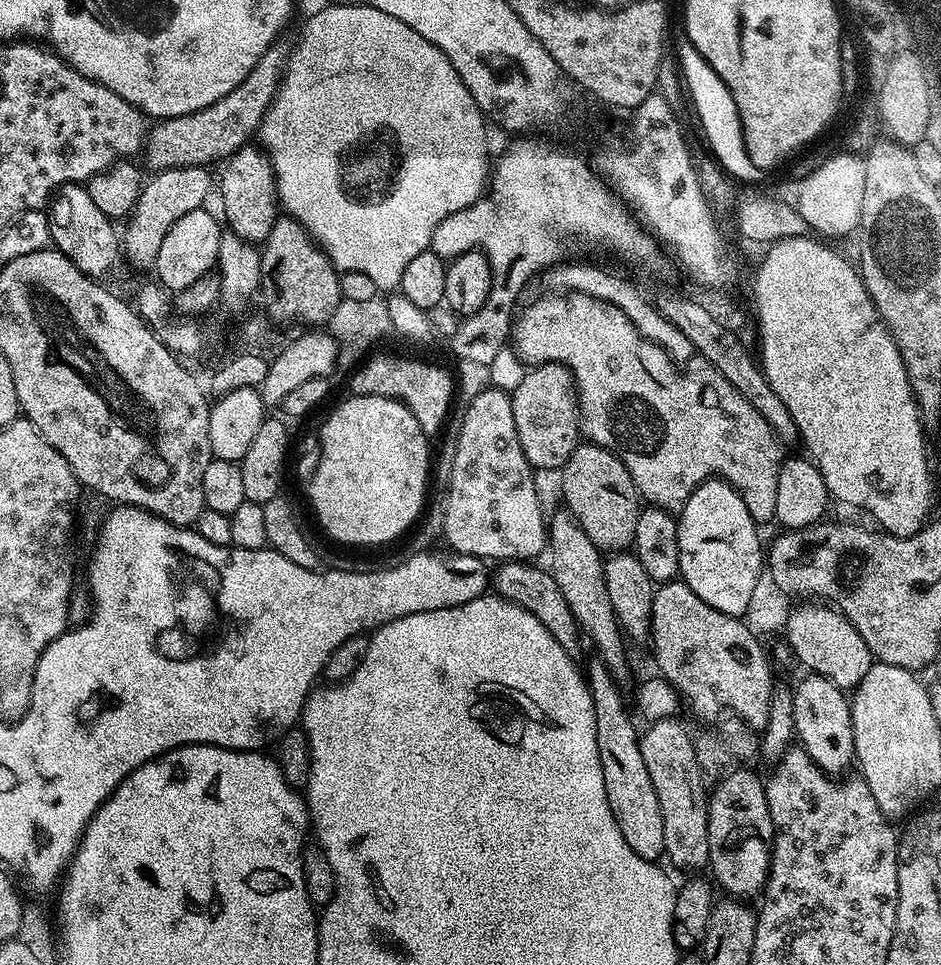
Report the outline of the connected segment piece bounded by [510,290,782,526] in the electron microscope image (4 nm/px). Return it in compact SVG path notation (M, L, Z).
M559 290L553 291L551 294L544 294L548 296L540 296L537 298L536 301L533 302L532 305L529 306L528 309L525 310L524 313L521 314L520 317L517 318L516 324L514 320L514 327L511 329L510 332L510 340L511 343L514 345L514 352L515 355L519 356L521 360L524 361L525 365L528 366L535 366L538 364L565 364L570 371L572 371L572 375L574 377L574 392L575 395L578 397L578 419L580 422L580 430L581 433L591 443L597 444L598 446L602 446L606 450L610 450L611 452L615 452L617 456L619 456L620 461L624 463L626 466L626 470L630 470L630 478L634 482L634 486L636 487L636 491L640 493L641 497L649 505L663 508L665 510L679 510L684 507L684 503L688 501L690 498L690 494L694 494L694 490L698 487L698 485L703 484L704 481L710 480L713 478L723 478L728 481L729 484L732 485L733 488L736 489L737 492L740 493L740 497L744 499L746 502L746 506L750 510L750 514L752 515L753 520L756 521L757 525L764 526L764 524L773 523L776 520L776 511L778 510L777 505L777 495L778 495L778 470L780 469L780 462L782 459L782 445L780 439L776 437L775 430L772 429L770 425L766 422L766 418L762 418L762 414L758 409L751 404L748 399L741 394L739 390L735 386L733 386L730 382L726 382L726 378L722 378L722 374L718 371L713 364L706 364L703 362L692 362L689 363L687 366L681 367L681 365L677 364L676 361L671 360L666 352L666 350L662 349L655 343L653 340L648 340L644 335L640 333L639 330L636 329L634 326L634 322L630 322L630 318L626 316L622 312L622 310L618 306L614 306L613 304L607 304L606 302L602 302L598 298L594 298L590 294L582 294L581 292L566 292L563 293Z

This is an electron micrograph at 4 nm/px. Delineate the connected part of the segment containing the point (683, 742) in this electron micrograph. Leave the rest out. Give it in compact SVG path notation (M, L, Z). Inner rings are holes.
M660 717L641 735L640 749L662 808L664 850L680 868L704 867L709 863L708 792L697 762L695 741L677 717Z

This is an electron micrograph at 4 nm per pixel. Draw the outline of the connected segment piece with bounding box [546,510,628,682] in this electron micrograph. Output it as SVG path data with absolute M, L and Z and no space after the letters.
M561 510L553 516L551 513L546 527L550 552L552 548L550 571L554 582L558 582L566 602L570 602L570 610L574 610L574 618L586 633L591 647L592 644L596 647L595 655L608 665L608 669L617 681L624 682L628 676L628 656L624 653L626 633L620 627L618 618L614 614L614 606L610 604L610 594L606 590L605 557L600 549L594 546L594 542L590 542L586 530L582 530L582 526L571 512Z

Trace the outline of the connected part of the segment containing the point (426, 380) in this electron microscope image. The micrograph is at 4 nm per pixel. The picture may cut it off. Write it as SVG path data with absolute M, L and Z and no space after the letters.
M380 352L372 356L348 380L348 392L353 396L385 396L391 400L401 400L418 418L418 426L430 438L444 424L448 416L448 407L454 394L454 376L440 364L431 364L428 360L419 360L416 356L395 356L392 352Z

